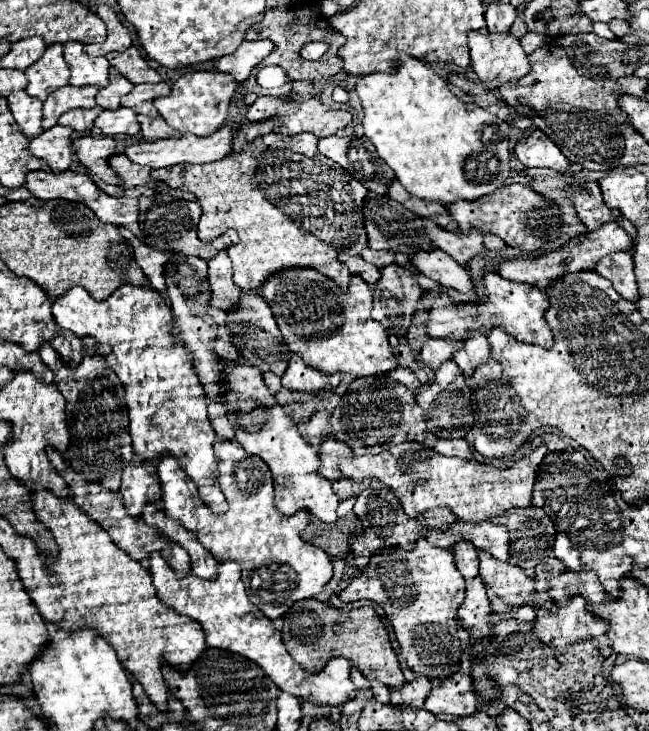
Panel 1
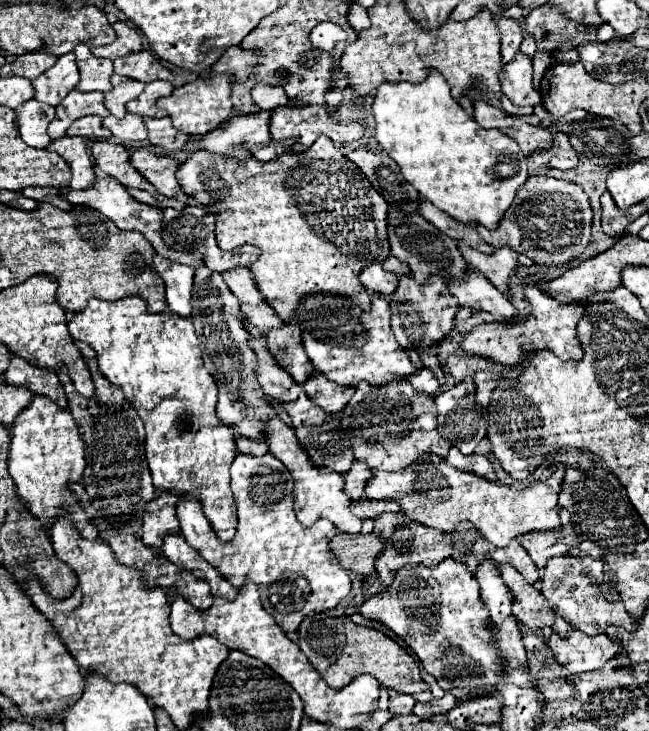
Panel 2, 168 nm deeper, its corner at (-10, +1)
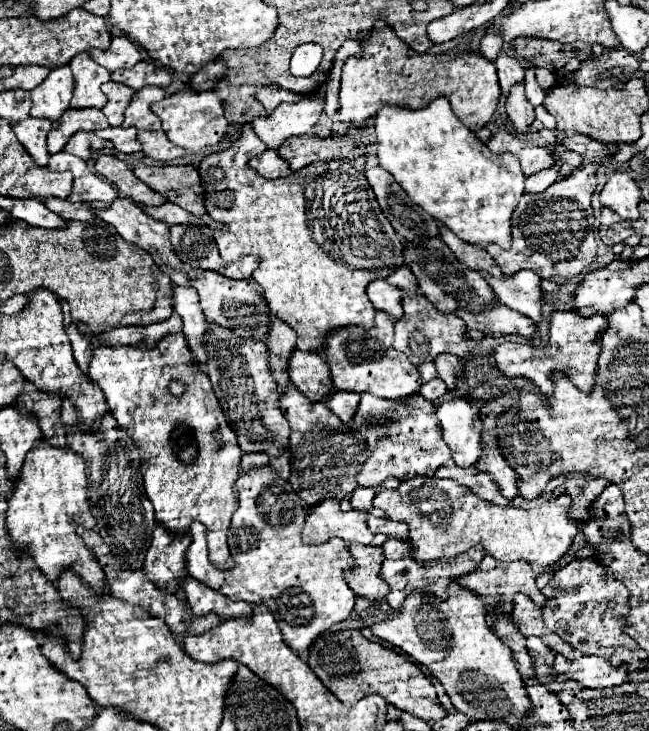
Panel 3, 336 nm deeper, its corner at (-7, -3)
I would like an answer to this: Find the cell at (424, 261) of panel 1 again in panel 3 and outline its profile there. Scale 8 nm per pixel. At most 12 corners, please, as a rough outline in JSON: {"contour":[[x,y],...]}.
{"contour":[[500,301],[484,313],[456,311],[484,335],[532,337],[536,325]]}

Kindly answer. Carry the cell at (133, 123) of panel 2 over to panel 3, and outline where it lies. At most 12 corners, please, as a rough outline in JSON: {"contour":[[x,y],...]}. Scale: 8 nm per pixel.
{"contour":[[106,127],[96,131],[122,153],[140,151],[136,129]]}

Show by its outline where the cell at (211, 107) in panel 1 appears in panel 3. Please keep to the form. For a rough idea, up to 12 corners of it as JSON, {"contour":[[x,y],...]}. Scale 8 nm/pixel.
{"contour":[[216,91],[152,105],[174,145],[200,151],[228,131]]}

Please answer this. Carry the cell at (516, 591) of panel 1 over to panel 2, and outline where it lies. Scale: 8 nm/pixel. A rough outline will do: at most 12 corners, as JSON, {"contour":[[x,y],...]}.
{"contour":[[511,565],[501,577],[513,613],[529,629],[553,627],[555,611]]}

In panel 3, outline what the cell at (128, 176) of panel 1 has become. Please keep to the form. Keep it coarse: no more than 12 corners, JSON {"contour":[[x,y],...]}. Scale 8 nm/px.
{"contour":[[140,163],[136,177],[168,201],[202,217],[196,167]]}

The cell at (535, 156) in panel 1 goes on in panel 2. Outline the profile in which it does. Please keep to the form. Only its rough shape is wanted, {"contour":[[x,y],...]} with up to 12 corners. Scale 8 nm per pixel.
{"contour":[[557,133],[551,167],[575,169],[579,157],[565,133]]}

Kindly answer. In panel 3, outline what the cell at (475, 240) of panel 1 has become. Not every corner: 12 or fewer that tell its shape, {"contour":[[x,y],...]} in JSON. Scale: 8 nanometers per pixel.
{"contour":[[532,271],[512,277],[486,275],[496,297],[510,309],[540,317],[540,277]]}

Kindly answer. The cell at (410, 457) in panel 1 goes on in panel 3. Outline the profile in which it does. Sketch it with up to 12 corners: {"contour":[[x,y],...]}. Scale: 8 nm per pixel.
{"contour":[[412,477],[372,505],[408,523],[418,561],[480,543],[556,563],[578,533],[570,495],[500,507],[452,479]]}

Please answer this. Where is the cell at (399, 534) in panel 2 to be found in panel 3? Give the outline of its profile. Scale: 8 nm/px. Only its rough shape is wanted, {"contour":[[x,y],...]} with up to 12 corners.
{"contour":[[388,537],[380,577],[386,603],[400,609],[412,591],[444,599],[448,579],[472,573],[480,545],[452,561],[420,565],[412,541]]}

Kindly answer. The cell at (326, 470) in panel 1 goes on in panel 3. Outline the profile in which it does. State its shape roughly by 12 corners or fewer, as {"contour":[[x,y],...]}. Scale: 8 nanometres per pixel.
{"contour":[[358,485],[350,505],[360,511],[372,509],[372,487]]}

